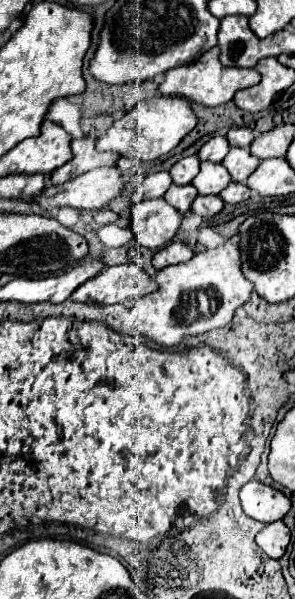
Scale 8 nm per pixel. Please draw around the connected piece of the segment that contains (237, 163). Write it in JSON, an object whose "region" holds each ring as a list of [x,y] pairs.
{"region":[[[233,146],[227,154],[227,158],[223,160],[223,166],[229,170],[229,174],[235,182],[247,182],[247,178],[259,166],[259,162],[261,160],[257,156],[253,156],[249,150]]]}

